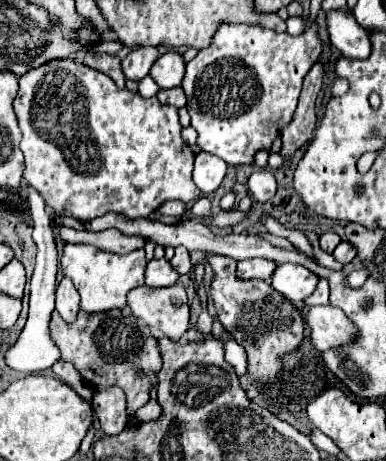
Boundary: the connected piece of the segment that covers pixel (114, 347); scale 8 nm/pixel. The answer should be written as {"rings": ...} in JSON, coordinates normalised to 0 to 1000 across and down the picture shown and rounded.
{"rings":[[[332,664],[249,681],[207,672],[192,698],[166,698],[155,681],[140,677],[130,698],[130,725],[161,764],[161,781],[192,790],[228,842],[316,842],[326,855],[326,885],[337,898],[347,898],[363,881],[373,881],[389,868],[389,846],[404,842],[404,811],[420,798],[409,729],[399,729],[373,698],[347,690]]]}

